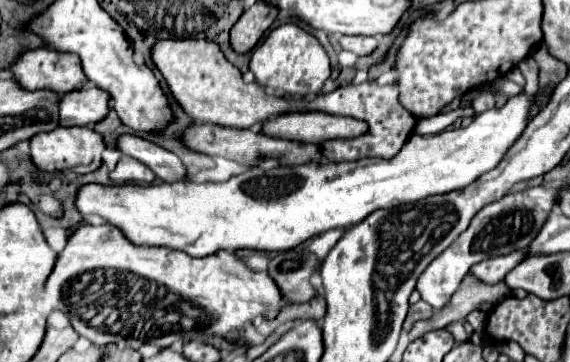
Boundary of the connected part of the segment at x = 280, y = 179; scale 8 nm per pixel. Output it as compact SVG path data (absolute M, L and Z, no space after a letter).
M538 89L532 97L518 93L508 97L502 107L474 117L468 127L432 137L412 135L392 159L368 157L352 163L308 163L300 167L260 165L224 183L92 183L78 189L76 209L82 215L106 219L136 245L178 249L192 257L204 257L218 249L288 251L322 231L352 227L376 209L390 209L468 187L504 159L512 143L528 127L530 111L544 107L550 95L548 89Z

